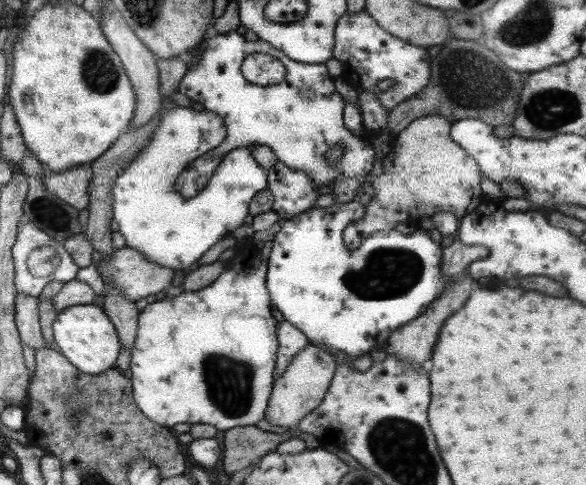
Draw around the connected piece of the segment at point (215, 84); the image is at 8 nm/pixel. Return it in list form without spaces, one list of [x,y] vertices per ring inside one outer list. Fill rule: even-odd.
[[[236,30],[224,34],[214,34],[207,39],[199,62],[184,76],[177,92],[186,95],[194,102],[200,102],[206,111],[214,111],[230,126],[230,138],[222,141],[218,146],[220,152],[230,152],[237,148],[250,145],[266,145],[275,152],[278,161],[284,163],[290,169],[304,171],[314,179],[319,188],[330,185],[338,174],[344,176],[365,176],[374,166],[374,148],[368,147],[360,136],[354,136],[350,130],[344,128],[343,112],[344,102],[336,94],[335,80],[329,74],[329,68],[325,64],[298,63],[284,56],[280,50],[276,50],[269,42],[262,39],[248,41],[243,31]],[[254,53],[270,54],[282,62],[286,75],[284,81],[278,85],[257,86],[245,78],[241,67],[244,60]],[[334,146],[344,146],[344,156],[340,157],[334,165],[330,165],[326,154],[334,149]]]

